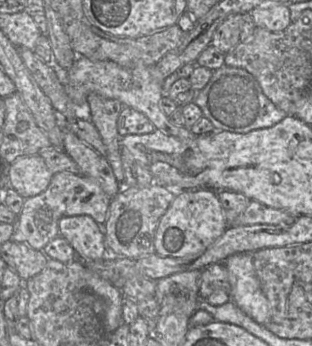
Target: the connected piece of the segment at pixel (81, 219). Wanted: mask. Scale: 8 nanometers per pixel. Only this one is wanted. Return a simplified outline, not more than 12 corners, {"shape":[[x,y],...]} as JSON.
{"shape":[[88,215],[61,218],[59,236],[80,260],[104,258],[103,226]]}

